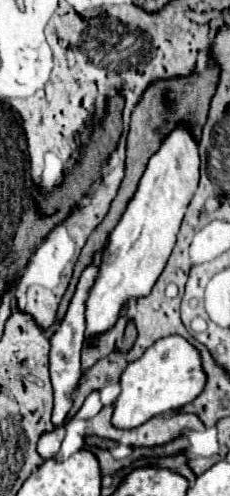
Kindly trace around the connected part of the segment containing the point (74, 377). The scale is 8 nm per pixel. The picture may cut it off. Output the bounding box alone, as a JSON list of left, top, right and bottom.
[48,251,103,427]

